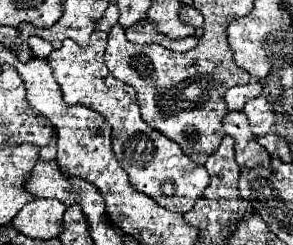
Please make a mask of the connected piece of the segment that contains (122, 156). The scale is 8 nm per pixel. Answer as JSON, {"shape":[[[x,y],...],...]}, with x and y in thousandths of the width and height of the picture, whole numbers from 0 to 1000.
{"shape":[[[328,114],[294,196],[280,196],[253,163],[218,163],[212,196],[177,204],[177,220],[164,229],[164,261],[184,286],[184,318],[205,343],[218,408],[232,424],[307,433],[314,449],[341,457],[382,514],[382,620],[403,645],[410,678],[437,702],[444,751],[519,816],[532,816],[546,841],[573,849],[580,865],[628,873],[662,841],[669,808],[696,792],[696,767],[717,751],[717,718],[703,686],[662,669],[601,580],[580,580],[580,563],[512,522],[485,490],[457,359],[389,318],[362,278],[362,155],[369,131]]]}

